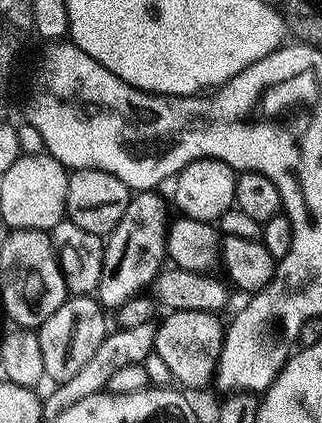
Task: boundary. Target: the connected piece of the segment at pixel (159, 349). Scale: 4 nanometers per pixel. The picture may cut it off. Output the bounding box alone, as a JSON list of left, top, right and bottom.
[154,311,225,388]

